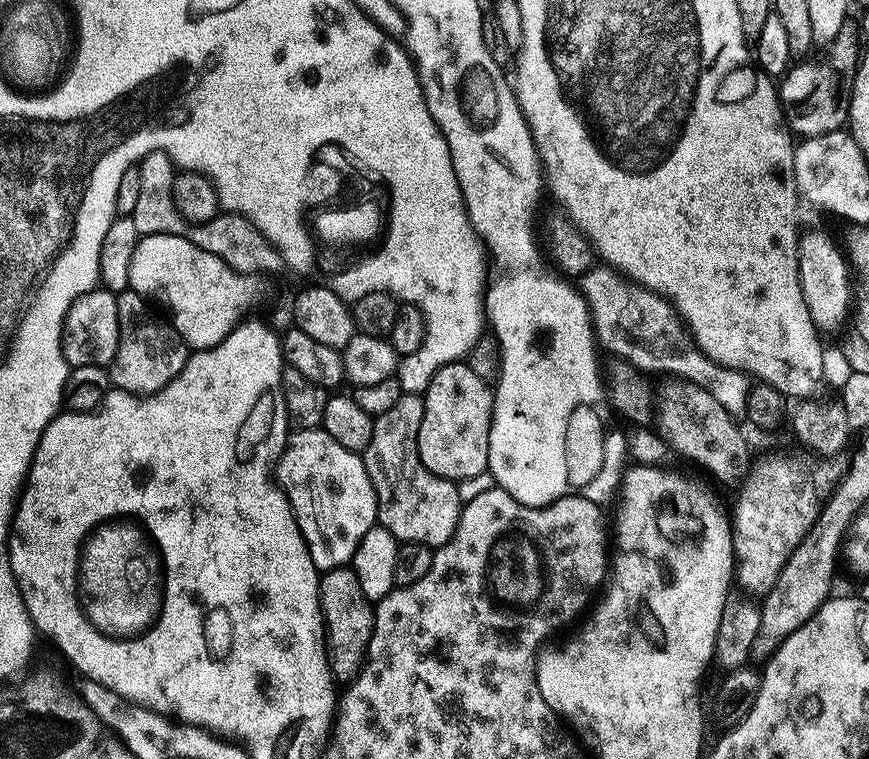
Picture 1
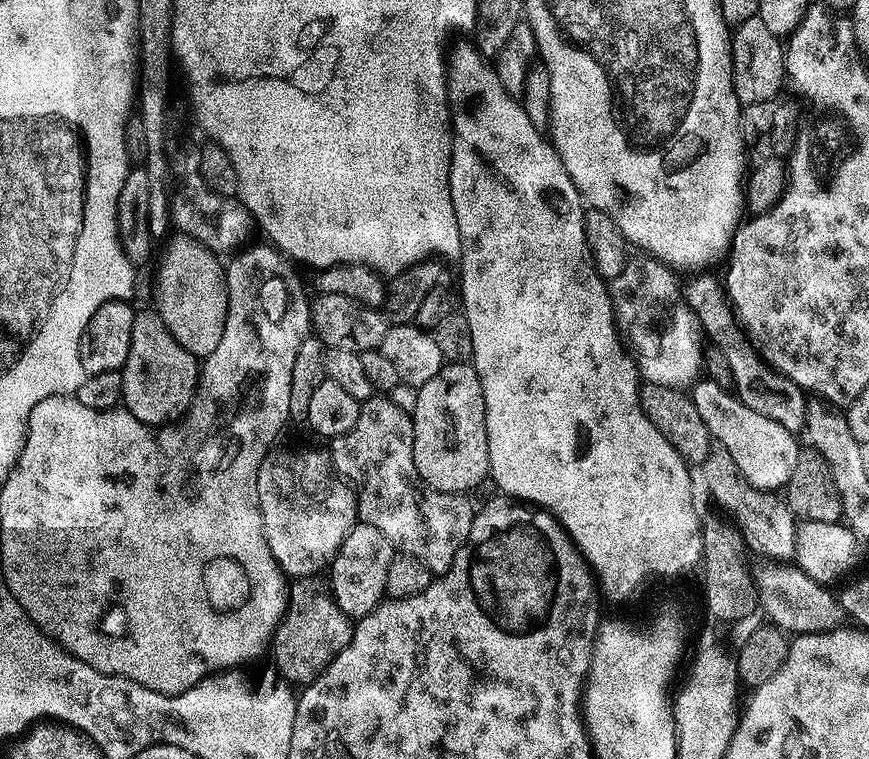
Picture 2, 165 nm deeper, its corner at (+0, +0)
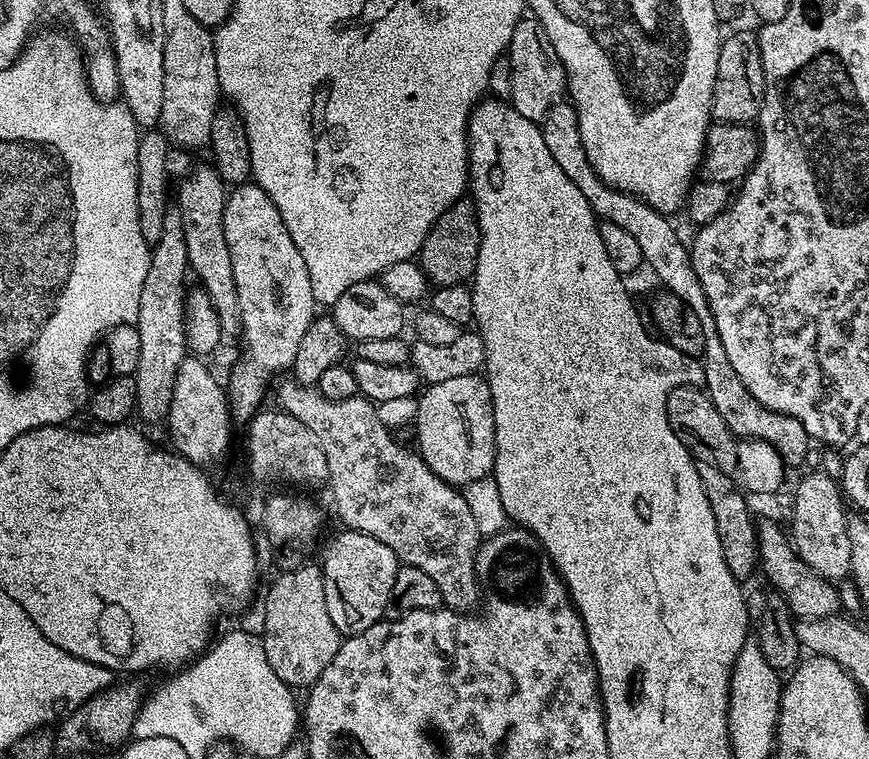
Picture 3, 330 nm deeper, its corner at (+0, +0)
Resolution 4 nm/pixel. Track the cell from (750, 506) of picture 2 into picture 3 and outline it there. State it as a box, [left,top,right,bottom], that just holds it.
[756,523,841,620]

